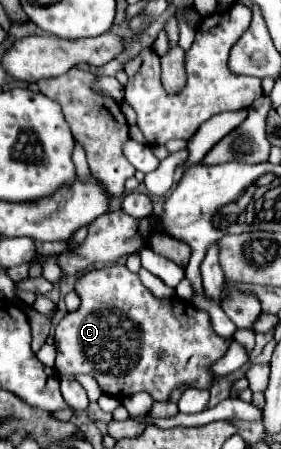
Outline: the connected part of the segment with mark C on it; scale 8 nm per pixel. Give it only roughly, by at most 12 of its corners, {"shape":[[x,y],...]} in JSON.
{"shape":[[123,264],[87,272],[55,370],[115,398],[209,388],[231,342]]}

